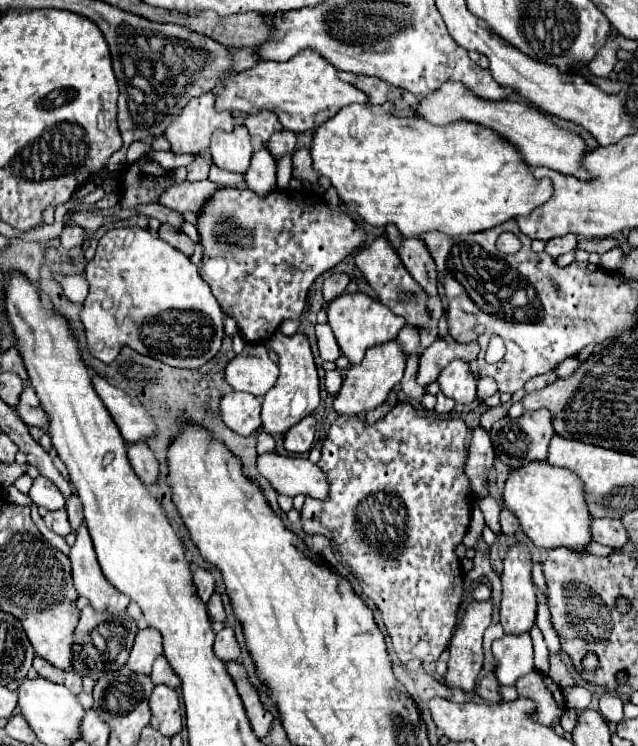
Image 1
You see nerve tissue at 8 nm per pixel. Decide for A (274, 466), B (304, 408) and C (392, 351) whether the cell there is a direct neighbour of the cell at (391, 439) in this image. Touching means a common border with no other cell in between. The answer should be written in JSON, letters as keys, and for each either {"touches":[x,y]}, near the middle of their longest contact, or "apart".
{"A":{"touches":[326,481]},"B":"apart","C":{"touches":[349,418]}}

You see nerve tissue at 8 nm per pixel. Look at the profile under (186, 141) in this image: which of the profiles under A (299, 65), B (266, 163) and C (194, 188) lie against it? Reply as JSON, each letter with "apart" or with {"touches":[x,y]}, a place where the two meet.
{"A":{"touches":[223,110]},"B":"apart","C":"apart"}

